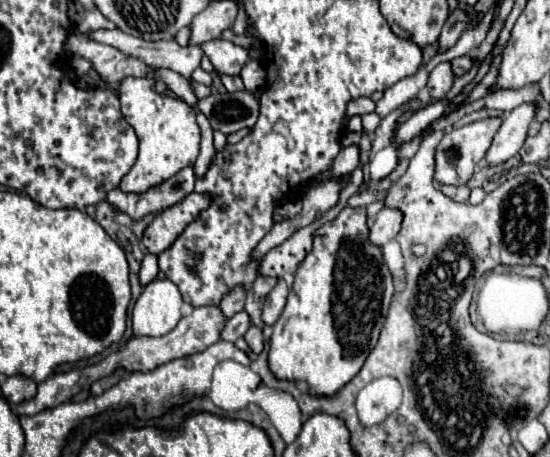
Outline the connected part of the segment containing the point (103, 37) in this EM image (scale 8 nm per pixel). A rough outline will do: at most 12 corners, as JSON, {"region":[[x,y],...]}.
{"region":[[92,30],[88,38],[170,68],[184,78],[200,66],[198,46],[146,42],[120,30]]}

